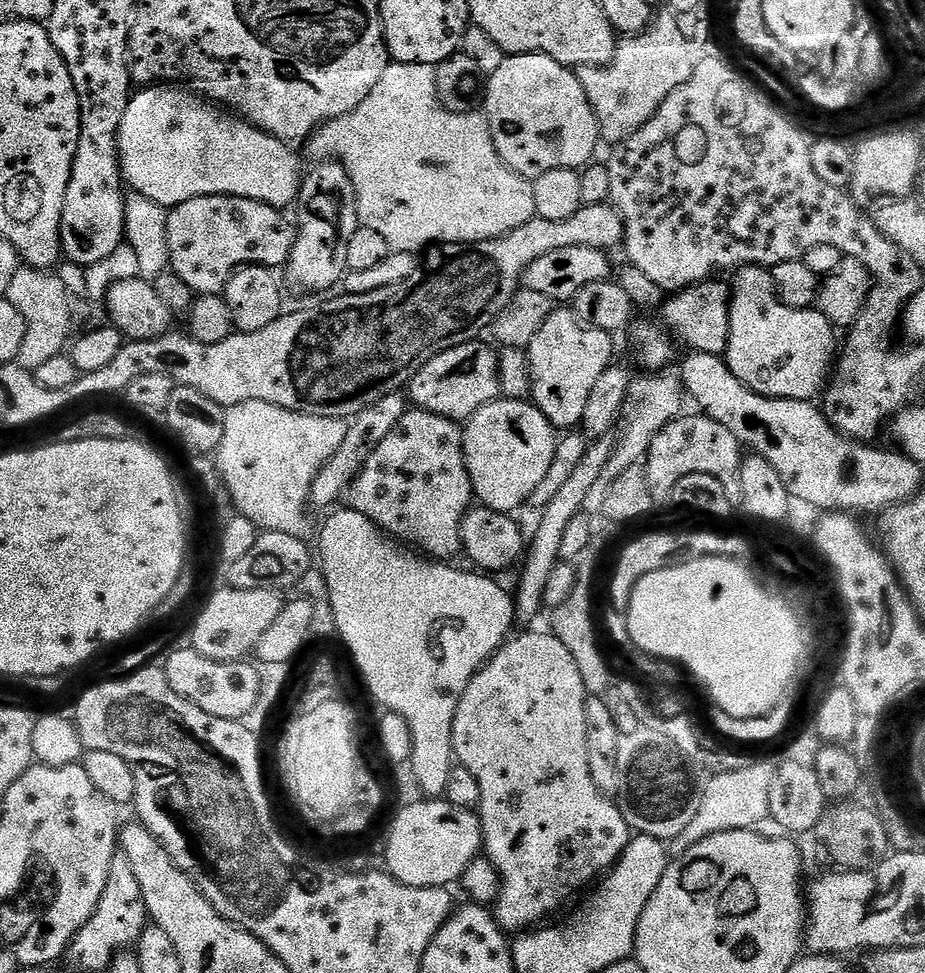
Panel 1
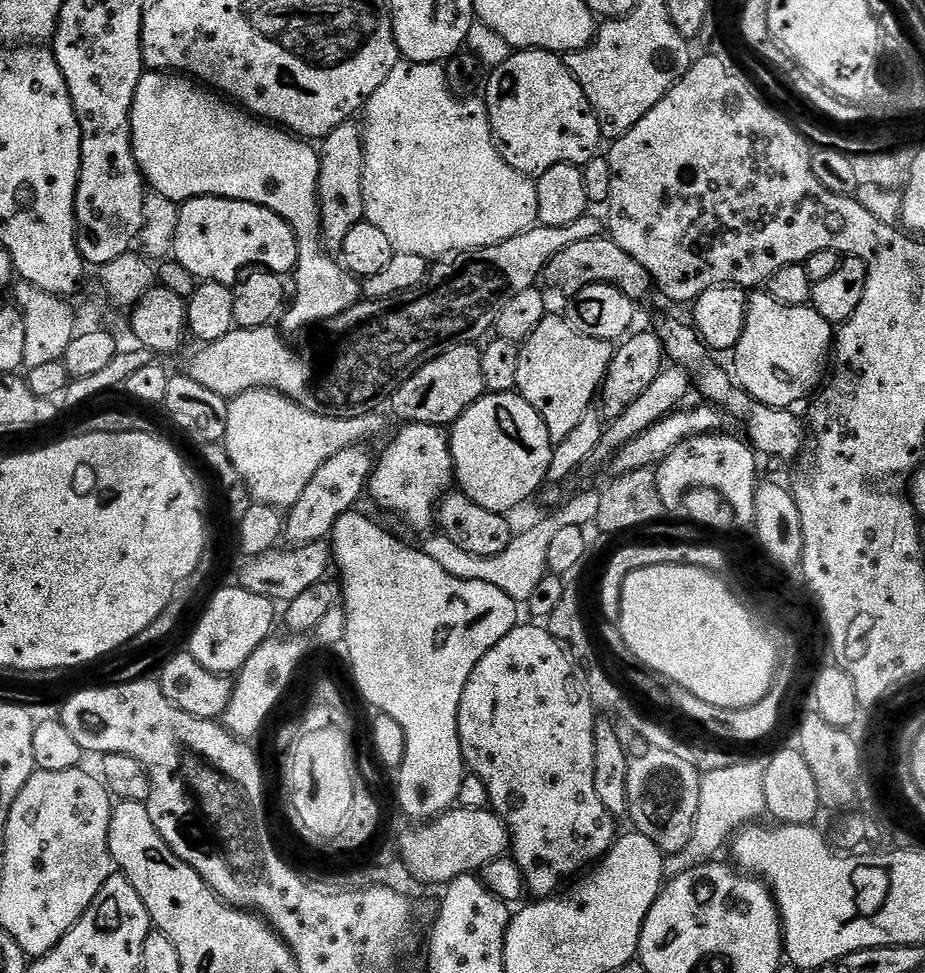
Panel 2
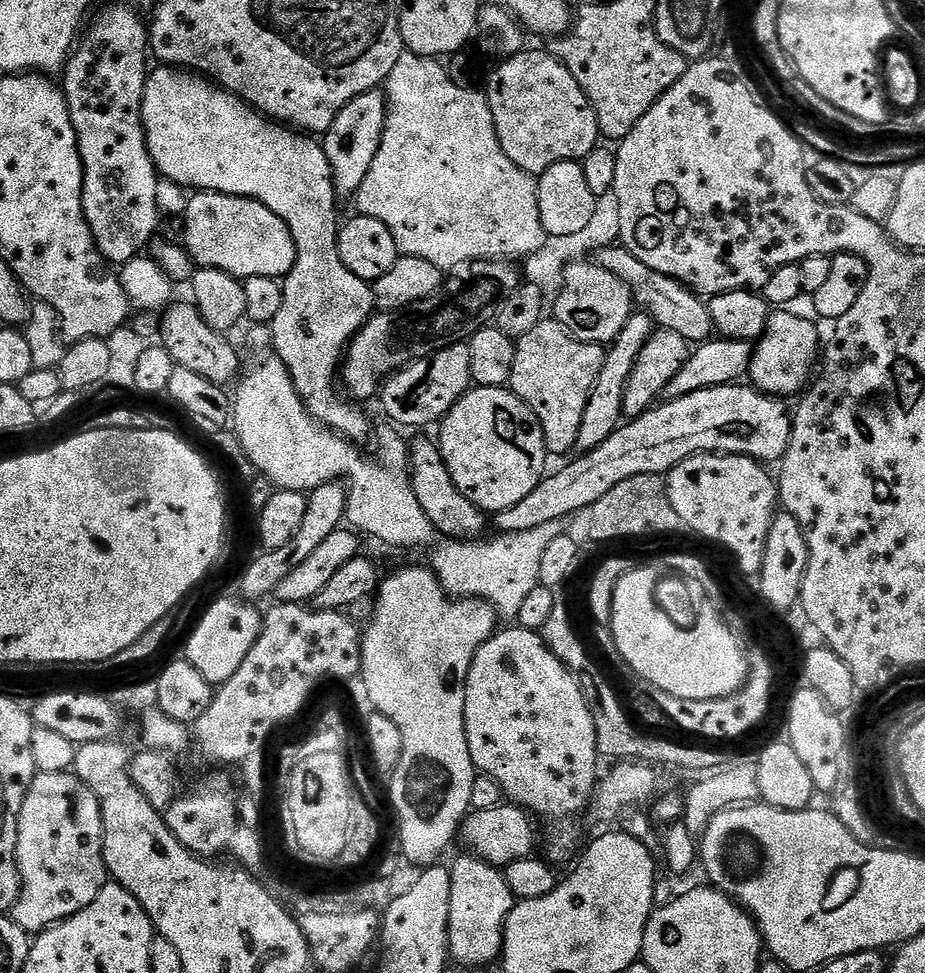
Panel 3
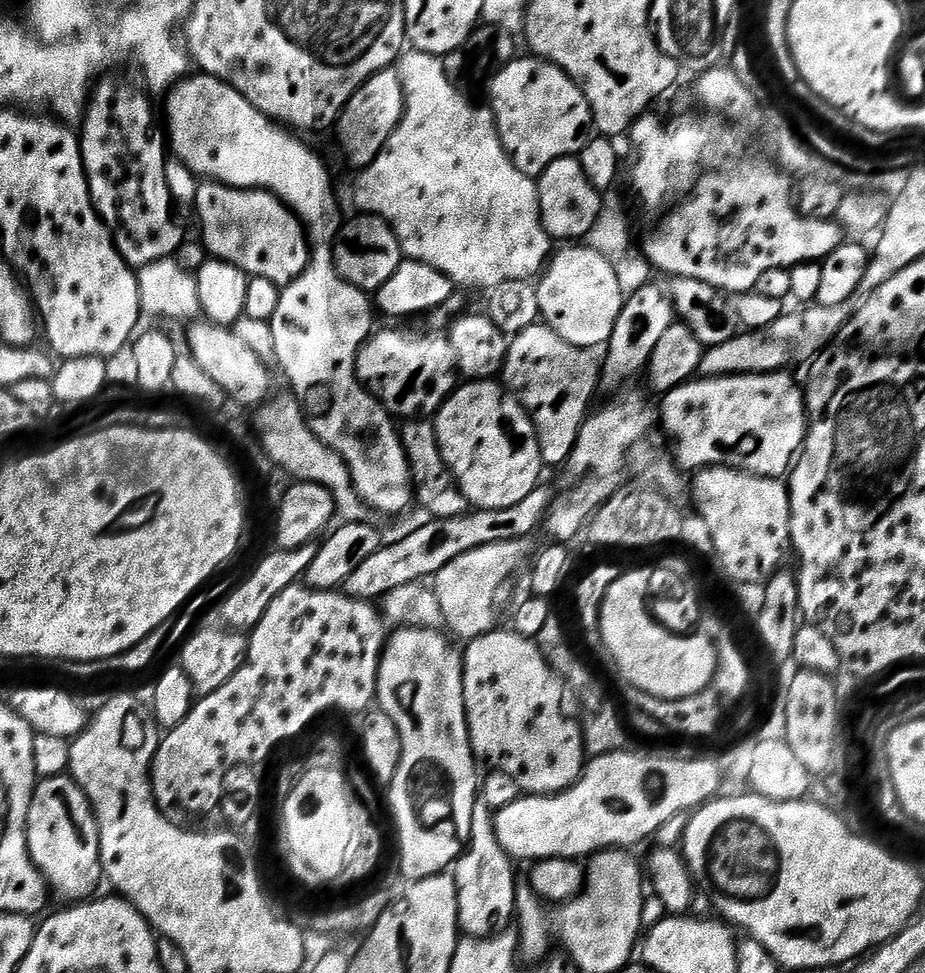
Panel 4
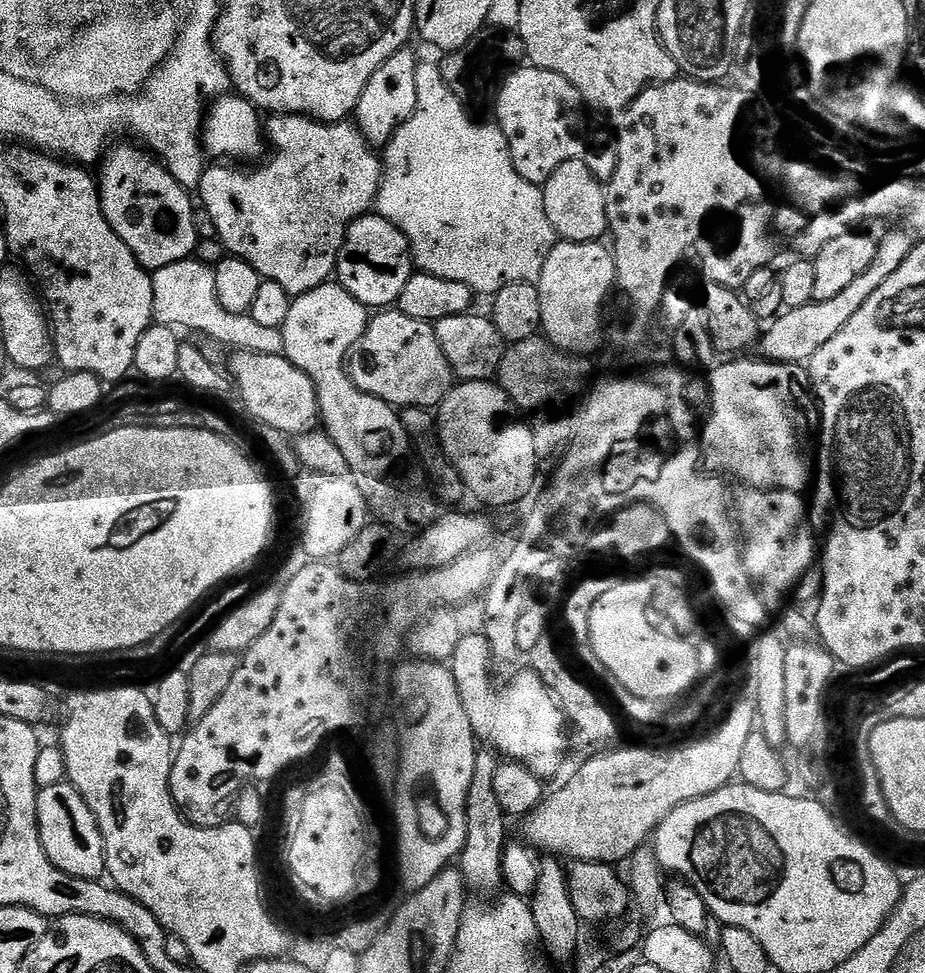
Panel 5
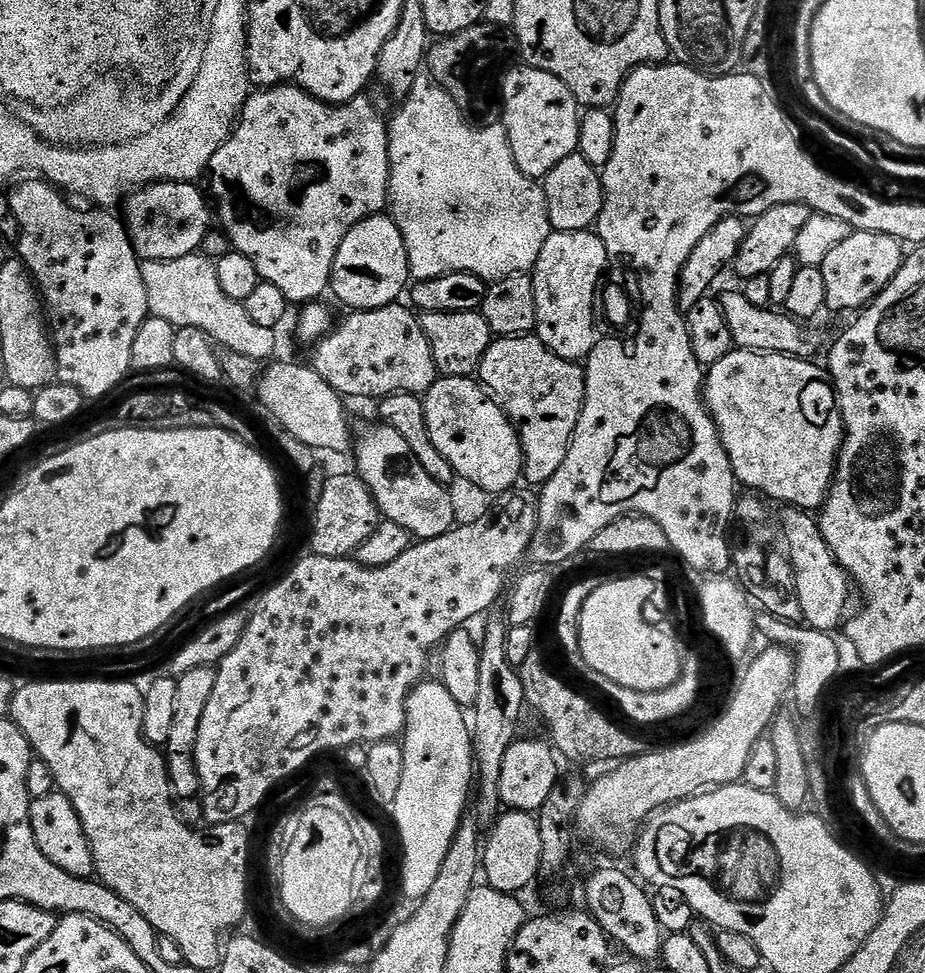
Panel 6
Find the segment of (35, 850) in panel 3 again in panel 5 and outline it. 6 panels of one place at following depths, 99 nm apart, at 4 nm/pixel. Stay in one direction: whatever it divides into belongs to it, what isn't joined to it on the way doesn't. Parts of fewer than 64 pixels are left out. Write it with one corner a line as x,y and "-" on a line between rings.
65,782
39,789
36,793
36,821
42,850
58,870
87,880
100,880
105,875
104,843
96,815
86,806
74,785

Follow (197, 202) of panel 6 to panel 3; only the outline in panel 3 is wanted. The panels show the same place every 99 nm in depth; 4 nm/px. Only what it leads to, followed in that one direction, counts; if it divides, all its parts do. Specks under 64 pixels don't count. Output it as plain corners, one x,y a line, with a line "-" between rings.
124,4
102,8
99,9
100,17
89,28
87,25
86,31
79,37
68,63
62,69
62,91
68,103
70,122
74,126
80,161
84,167
84,217
101,257
123,266
137,259
143,253
140,251
143,248
145,251
151,245
157,235
156,227
162,221
158,194
161,177
150,158
142,122
144,84
148,81
150,71
150,32
134,9

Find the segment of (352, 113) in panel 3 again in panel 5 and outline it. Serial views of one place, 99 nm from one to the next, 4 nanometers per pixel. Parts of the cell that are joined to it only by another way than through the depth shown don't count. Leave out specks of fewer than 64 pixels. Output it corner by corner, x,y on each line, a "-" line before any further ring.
405,46
390,58
386,58
386,62
382,62
382,66
378,66
378,70
374,70
370,82
366,82
366,90
362,90
356,103
354,123
360,133
367,138
368,143
373,146
387,145
396,129
407,122
410,114
414,114
416,109
418,57
410,49
411,47

